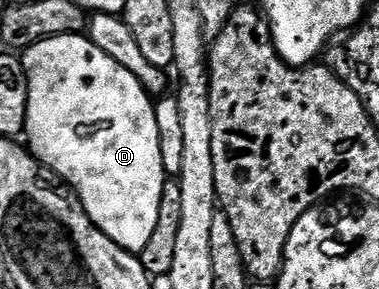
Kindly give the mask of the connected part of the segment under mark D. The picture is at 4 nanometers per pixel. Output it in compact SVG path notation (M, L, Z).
M84 33L39 40L39 44L31 44L25 49L20 59L27 72L27 120L23 138L29 153L44 169L46 166L47 169L54 170L63 181L73 185L72 193L77 201L83 204L87 216L91 216L91 220L108 238L115 240L119 248L140 256L143 248L147 248L151 235L155 233L155 224L159 224L159 204L163 200L163 188L167 181L163 168L163 152L159 152L159 124L155 124L154 99L142 88L139 80L135 80L135 76L127 72L127 68L115 64L115 60L111 60L111 56L107 56L107 52L103 52L103 48L96 46Z

